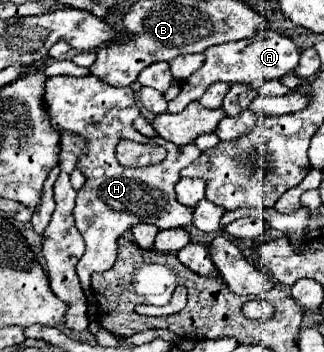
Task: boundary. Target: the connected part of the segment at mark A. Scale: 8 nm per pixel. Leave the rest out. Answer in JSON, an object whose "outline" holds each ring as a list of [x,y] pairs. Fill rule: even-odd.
{"outline":[[[265,30],[265,32],[257,32],[255,38],[251,40],[241,40],[241,42],[225,42],[225,44],[217,44],[215,48],[207,48],[205,54],[205,62],[203,66],[193,72],[187,80],[183,80],[179,84],[181,92],[175,100],[169,102],[167,112],[177,114],[181,110],[185,110],[185,106],[193,100],[199,100],[203,96],[203,92],[207,90],[207,86],[211,86],[213,82],[243,82],[243,84],[251,84],[255,80],[273,80],[273,78],[281,78],[287,72],[295,70],[299,64],[299,48],[285,36],[273,32],[273,30]]]}

